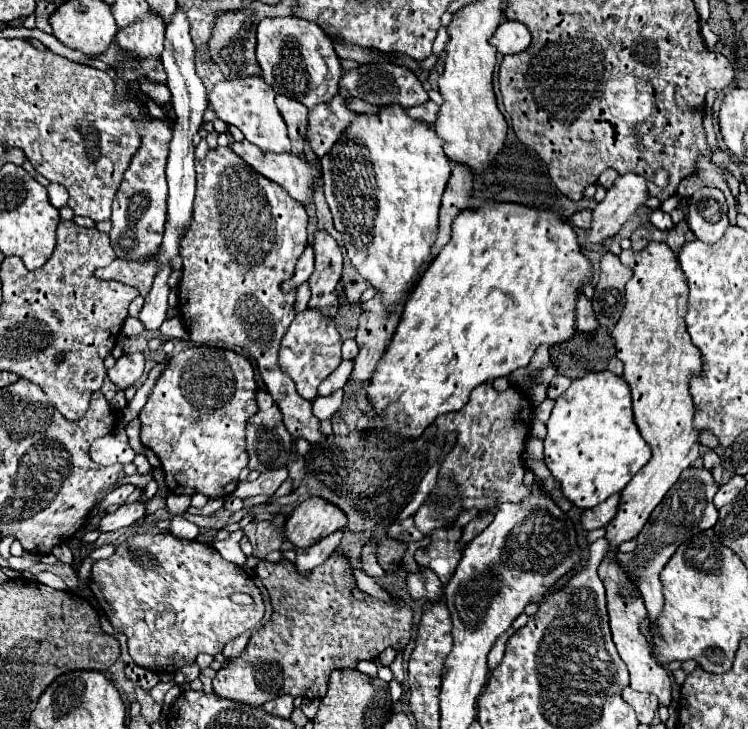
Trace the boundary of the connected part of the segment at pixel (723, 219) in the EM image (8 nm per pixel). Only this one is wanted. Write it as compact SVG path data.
M703 187L697 189L687 203L687 225L699 241L717 243L725 229L729 227L727 219L727 201L721 189Z

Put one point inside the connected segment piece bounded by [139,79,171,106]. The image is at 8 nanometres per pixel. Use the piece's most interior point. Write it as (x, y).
(160, 94)

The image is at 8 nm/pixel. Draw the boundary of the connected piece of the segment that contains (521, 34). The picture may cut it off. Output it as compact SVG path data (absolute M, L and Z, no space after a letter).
M503 21L489 43L501 53L501 55L515 55L529 47L531 33L523 23L517 21Z

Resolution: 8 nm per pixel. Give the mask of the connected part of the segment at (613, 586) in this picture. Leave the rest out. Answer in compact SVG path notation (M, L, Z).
M611 559L611 561L601 561L599 565L599 577L605 585L605 597L607 597L607 611L609 611L609 627L613 633L613 643L617 647L619 657L629 669L631 675L631 689L635 691L645 691L653 693L659 699L659 705L669 707L671 705L671 679L665 671L663 665L659 665L653 657L653 647L647 641L647 635L641 631L643 625L647 623L647 609L643 605L643 597L639 595L637 587L627 579L625 571L621 565Z

